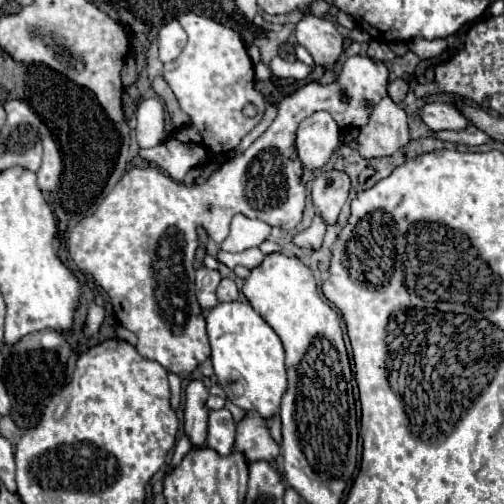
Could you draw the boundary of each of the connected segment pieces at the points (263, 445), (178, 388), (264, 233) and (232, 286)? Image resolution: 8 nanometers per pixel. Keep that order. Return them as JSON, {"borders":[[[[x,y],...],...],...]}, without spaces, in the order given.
{"borders":[[[[248,413],[248,417],[236,425],[234,449],[242,451],[248,463],[258,459],[274,463],[276,457],[280,455],[280,447],[272,441],[266,427],[262,425],[262,417],[256,413]]],[[[168,373],[168,379],[170,379],[170,391],[172,391],[172,407],[178,409],[180,393],[182,393],[182,381],[180,381],[180,377],[174,375],[174,373]]],[[[234,215],[230,223],[230,235],[224,239],[224,251],[246,251],[250,247],[258,247],[270,235],[270,225],[260,219],[246,219],[246,215]]],[[[222,279],[216,295],[218,295],[218,301],[222,301],[222,303],[224,301],[236,301],[238,299],[238,287],[232,279]]]]}

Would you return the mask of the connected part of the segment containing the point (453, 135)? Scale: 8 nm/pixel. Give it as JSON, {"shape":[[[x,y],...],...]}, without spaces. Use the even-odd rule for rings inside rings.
{"shape":[[[474,125],[466,127],[466,131],[436,131],[434,137],[442,139],[442,141],[460,143],[460,145],[482,145],[482,143],[486,143],[490,139],[486,133],[482,133]]]}

